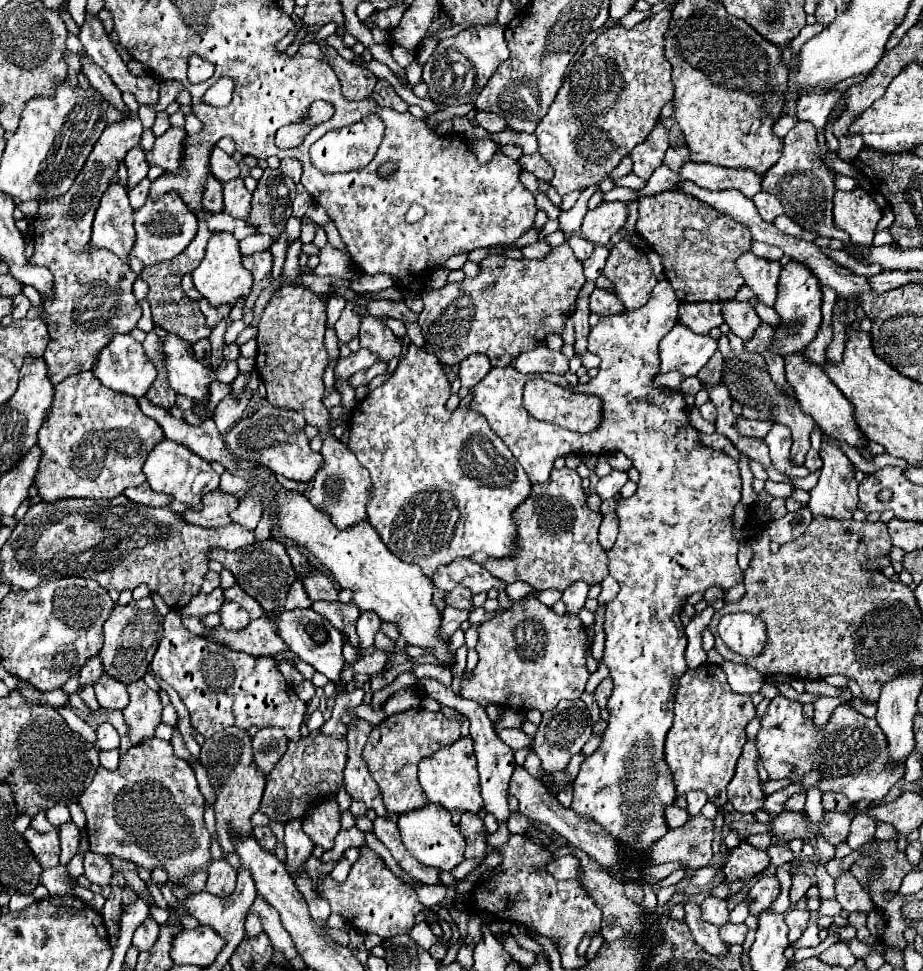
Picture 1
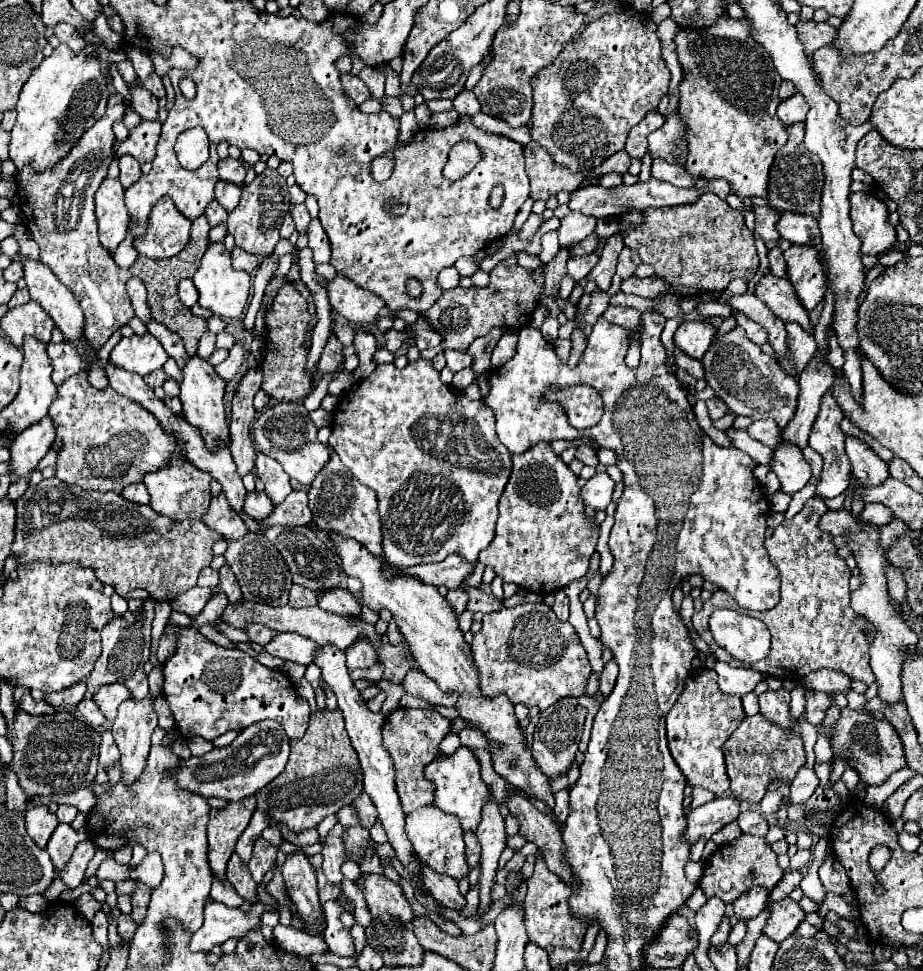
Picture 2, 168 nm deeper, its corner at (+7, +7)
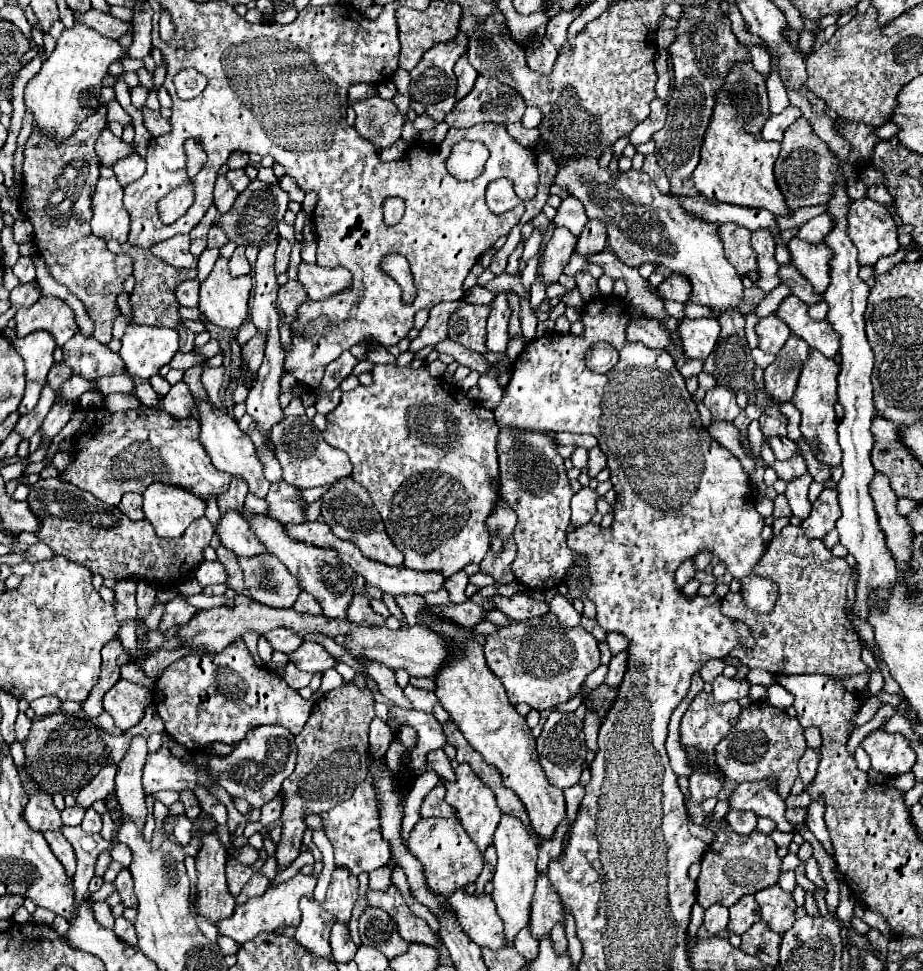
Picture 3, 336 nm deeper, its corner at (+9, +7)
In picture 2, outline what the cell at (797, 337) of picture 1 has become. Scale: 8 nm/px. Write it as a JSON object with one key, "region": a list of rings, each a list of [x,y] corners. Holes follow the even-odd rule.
{"region":[[[792,245],[788,251],[784,251],[784,259],[788,265],[788,279],[794,285],[800,303],[806,307],[806,311],[812,311],[822,301],[826,291],[826,277],[818,259],[818,249]]]}

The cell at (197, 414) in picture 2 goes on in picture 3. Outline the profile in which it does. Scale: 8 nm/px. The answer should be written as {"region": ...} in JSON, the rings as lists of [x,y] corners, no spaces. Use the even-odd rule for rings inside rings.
{"region":[[[196,401],[196,405],[200,409],[200,429],[202,429],[200,431],[200,443],[204,445],[206,453],[210,455],[214,467],[224,471],[224,473],[230,473],[232,477],[244,479],[248,483],[248,491],[252,495],[266,497],[270,481],[264,477],[264,465],[256,455],[256,447],[254,447],[252,439],[240,431],[238,423],[232,417],[224,415],[222,411],[218,411],[210,401],[208,403]]]}

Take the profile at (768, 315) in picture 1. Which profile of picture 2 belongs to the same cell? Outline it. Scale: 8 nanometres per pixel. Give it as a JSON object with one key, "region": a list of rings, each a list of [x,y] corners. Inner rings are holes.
{"region":[[[786,321],[786,331],[788,331],[790,359],[780,361],[780,365],[788,375],[800,375],[800,371],[806,367],[806,361],[816,353],[818,345],[814,335],[802,329],[798,323]]]}

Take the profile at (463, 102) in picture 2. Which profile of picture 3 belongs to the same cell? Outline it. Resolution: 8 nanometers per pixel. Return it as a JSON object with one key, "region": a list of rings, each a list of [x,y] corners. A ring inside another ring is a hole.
{"region":[[[466,53],[456,61],[456,67],[454,67],[454,75],[458,79],[458,89],[456,89],[456,99],[462,99],[464,95],[468,95],[474,87],[474,81],[478,77],[476,69],[468,63],[468,57]]]}

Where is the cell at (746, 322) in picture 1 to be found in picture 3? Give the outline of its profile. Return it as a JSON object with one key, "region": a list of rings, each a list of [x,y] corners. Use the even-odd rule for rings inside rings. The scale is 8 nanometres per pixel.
{"region":[[[768,315],[768,317],[760,319],[760,323],[756,325],[756,333],[758,333],[758,341],[760,341],[758,347],[766,353],[776,355],[784,347],[786,339],[790,335],[790,329],[776,315]]]}

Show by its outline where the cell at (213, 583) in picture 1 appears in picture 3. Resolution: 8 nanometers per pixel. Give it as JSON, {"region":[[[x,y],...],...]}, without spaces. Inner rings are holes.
{"region":[[[206,561],[200,563],[200,567],[194,571],[196,579],[200,581],[202,587],[206,585],[216,585],[216,583],[226,583],[228,573],[224,571],[224,565],[220,561]]]}

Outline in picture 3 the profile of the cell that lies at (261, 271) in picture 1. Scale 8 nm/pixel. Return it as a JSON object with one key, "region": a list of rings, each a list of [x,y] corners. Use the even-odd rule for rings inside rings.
{"region":[[[236,247],[236,251],[234,251],[234,255],[230,257],[230,273],[234,275],[234,277],[240,277],[240,275],[248,275],[250,271],[252,271],[252,267],[250,267],[250,263],[248,263],[248,259],[246,259],[246,255],[244,255],[244,249],[246,247]]]}

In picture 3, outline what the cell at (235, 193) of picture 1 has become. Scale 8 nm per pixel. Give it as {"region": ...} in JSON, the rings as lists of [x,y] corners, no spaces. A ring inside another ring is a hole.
{"region":[[[220,175],[216,179],[216,187],[214,187],[214,205],[216,205],[216,209],[220,213],[228,213],[232,203],[236,201],[236,195],[238,193],[234,191],[234,187],[230,187],[228,179],[224,175]]]}

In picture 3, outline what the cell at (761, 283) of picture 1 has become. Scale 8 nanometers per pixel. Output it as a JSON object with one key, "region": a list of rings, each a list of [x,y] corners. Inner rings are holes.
{"region":[[[790,295],[778,307],[776,317],[780,317],[790,327],[790,331],[804,339],[812,349],[834,359],[840,353],[840,339],[836,339],[836,331],[828,327],[828,321],[814,321],[808,317],[806,309],[806,303]]]}

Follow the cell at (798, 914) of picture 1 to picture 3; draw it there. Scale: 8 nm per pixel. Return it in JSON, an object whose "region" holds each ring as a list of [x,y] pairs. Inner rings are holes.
{"region":[[[772,885],[764,891],[758,891],[754,895],[754,899],[760,905],[762,921],[766,921],[772,927],[772,931],[784,933],[794,925],[794,921],[796,921],[794,919],[796,903],[792,899],[792,893],[782,891],[780,885]]]}

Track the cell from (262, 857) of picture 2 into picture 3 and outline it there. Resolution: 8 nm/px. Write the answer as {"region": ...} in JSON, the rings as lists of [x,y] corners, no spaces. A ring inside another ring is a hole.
{"region":[[[254,873],[250,877],[250,881],[244,885],[244,891],[240,891],[240,895],[236,897],[236,903],[240,905],[240,903],[246,903],[252,897],[260,897],[266,889],[268,889],[268,879],[260,873]]]}

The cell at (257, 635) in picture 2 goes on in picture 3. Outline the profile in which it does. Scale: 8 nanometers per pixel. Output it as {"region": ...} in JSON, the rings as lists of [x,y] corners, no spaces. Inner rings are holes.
{"region":[[[276,629],[276,631],[268,631],[264,635],[270,645],[276,649],[276,651],[282,651],[286,655],[290,655],[292,651],[296,651],[296,647],[302,645],[302,635],[296,635],[296,631],[288,631],[288,629]]]}

